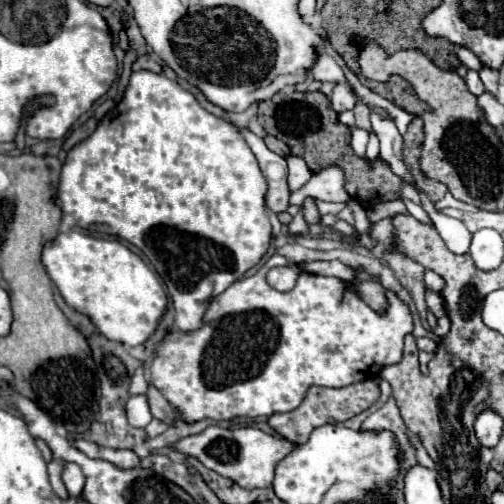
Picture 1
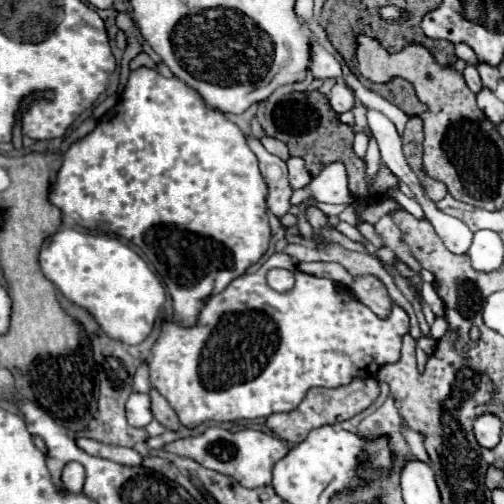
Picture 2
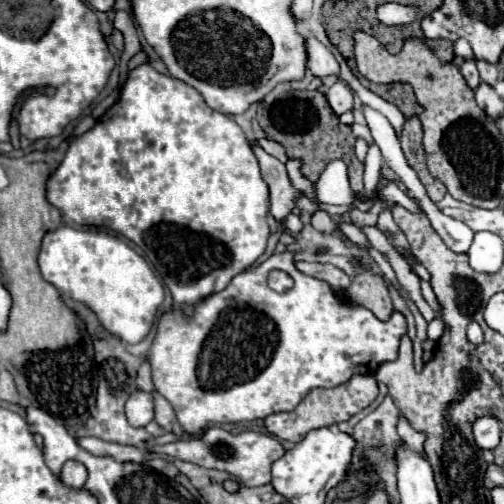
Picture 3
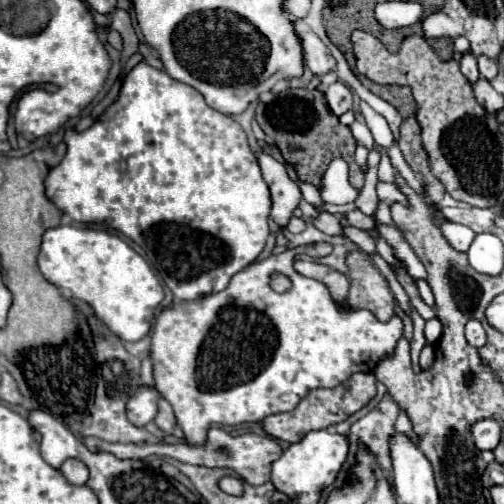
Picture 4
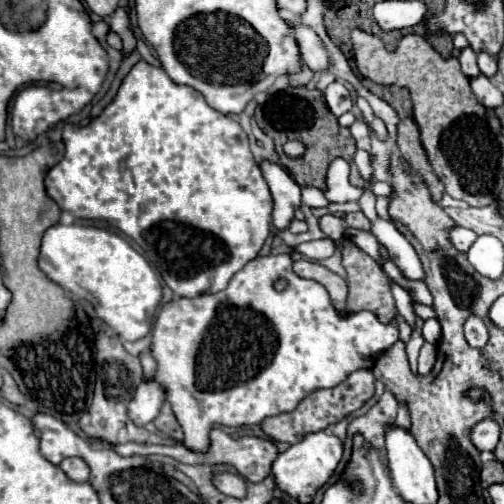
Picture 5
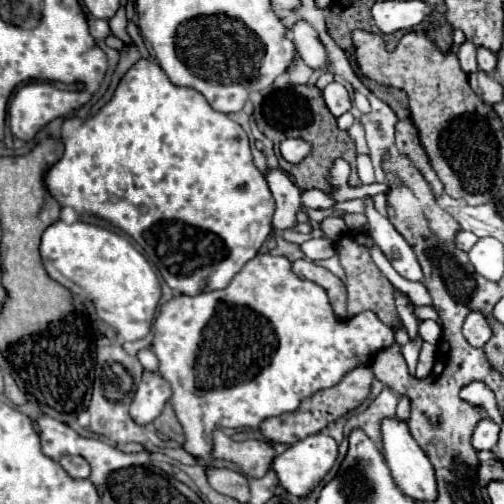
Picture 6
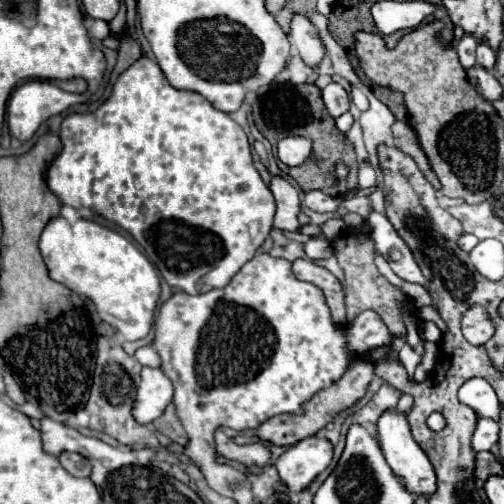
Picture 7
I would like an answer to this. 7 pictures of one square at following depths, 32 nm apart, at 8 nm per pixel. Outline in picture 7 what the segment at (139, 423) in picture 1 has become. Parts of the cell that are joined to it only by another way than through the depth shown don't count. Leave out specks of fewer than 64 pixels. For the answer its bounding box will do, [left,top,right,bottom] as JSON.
[132,368,174,424]

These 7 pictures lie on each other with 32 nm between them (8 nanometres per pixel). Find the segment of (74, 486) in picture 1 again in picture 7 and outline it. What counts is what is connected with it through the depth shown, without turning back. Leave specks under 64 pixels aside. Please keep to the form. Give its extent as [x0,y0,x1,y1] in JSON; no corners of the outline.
[58,452,90,476]

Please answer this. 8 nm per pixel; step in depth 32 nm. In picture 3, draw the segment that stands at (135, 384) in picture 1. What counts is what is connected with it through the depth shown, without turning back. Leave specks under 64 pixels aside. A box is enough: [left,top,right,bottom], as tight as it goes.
[136,360,154,392]

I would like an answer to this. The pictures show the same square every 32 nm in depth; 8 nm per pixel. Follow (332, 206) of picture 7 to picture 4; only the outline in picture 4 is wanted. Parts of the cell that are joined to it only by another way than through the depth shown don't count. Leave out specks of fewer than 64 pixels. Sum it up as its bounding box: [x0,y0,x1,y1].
[296,180,324,206]

